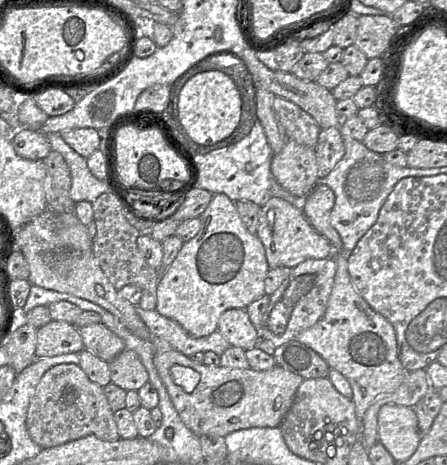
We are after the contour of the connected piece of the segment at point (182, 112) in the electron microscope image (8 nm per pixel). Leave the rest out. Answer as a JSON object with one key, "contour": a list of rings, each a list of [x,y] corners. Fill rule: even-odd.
{"contour":[[[205,71],[190,78],[179,94],[179,118],[185,132],[195,143],[213,145],[236,128],[241,114],[240,92],[229,75],[221,71]]]}

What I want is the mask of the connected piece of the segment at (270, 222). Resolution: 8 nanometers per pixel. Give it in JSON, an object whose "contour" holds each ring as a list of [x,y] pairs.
{"contour":[[[274,195],[261,206],[256,236],[264,245],[269,268],[293,268],[307,259],[330,257],[329,241],[312,227],[302,209]]]}

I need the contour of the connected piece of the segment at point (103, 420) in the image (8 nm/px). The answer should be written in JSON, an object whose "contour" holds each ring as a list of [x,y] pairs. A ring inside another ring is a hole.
{"contour":[[[58,364],[45,372],[30,401],[26,426],[32,440],[42,449],[52,448],[88,435],[103,441],[120,439],[103,387],[92,382],[78,364]]]}

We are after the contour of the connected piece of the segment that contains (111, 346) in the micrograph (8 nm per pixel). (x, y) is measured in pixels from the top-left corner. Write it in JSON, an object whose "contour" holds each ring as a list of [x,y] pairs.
{"contour":[[[102,322],[79,329],[85,349],[100,359],[110,362],[126,349],[124,341]]]}

